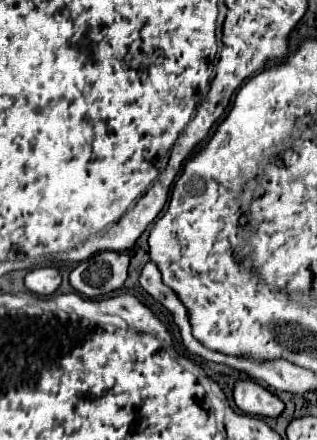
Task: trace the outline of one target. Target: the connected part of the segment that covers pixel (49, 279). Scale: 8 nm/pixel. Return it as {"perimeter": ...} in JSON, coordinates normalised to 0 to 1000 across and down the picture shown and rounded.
{"perimeter":[[[164,605],[107,609],[82,627],[82,655],[120,673],[158,673],[196,641],[196,623]]]}

